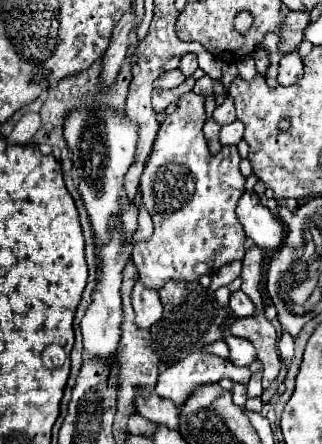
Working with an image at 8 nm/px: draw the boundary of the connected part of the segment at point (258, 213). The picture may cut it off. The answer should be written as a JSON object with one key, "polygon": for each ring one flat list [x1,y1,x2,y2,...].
{"polygon":[[245,191,237,203,237,217,245,229,247,239,251,239,259,249,275,253,285,241,283,223,259,203,253,191]]}

